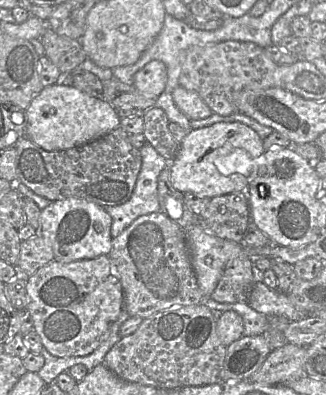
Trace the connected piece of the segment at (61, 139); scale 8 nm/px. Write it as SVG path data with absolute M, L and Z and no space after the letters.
M68 85L44 87L25 110L25 136L46 151L85 145L120 126L117 110L109 103Z

